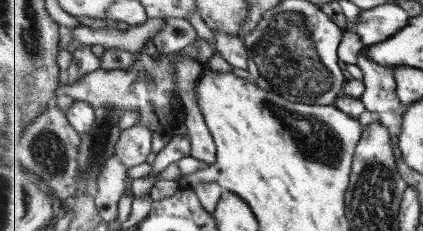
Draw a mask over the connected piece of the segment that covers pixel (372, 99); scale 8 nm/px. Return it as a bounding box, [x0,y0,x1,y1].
[357,50,402,113]

